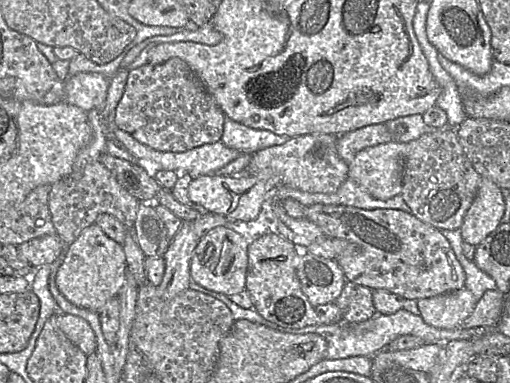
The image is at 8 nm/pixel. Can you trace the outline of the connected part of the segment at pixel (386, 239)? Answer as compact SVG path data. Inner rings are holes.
M314 204L306 207L306 219L320 227L324 235L359 246L359 253L337 259L347 281L371 290L385 289L412 300L434 297L465 287L465 272L447 238L441 230L411 213Z

